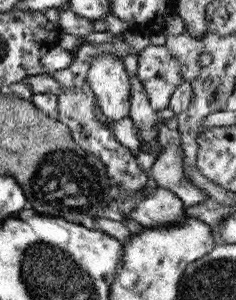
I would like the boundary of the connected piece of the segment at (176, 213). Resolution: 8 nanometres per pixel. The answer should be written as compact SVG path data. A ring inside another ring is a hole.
M150 183L148 192L127 217L133 218L143 227L161 227L161 225L177 225L185 221L186 206L173 191L157 184Z

